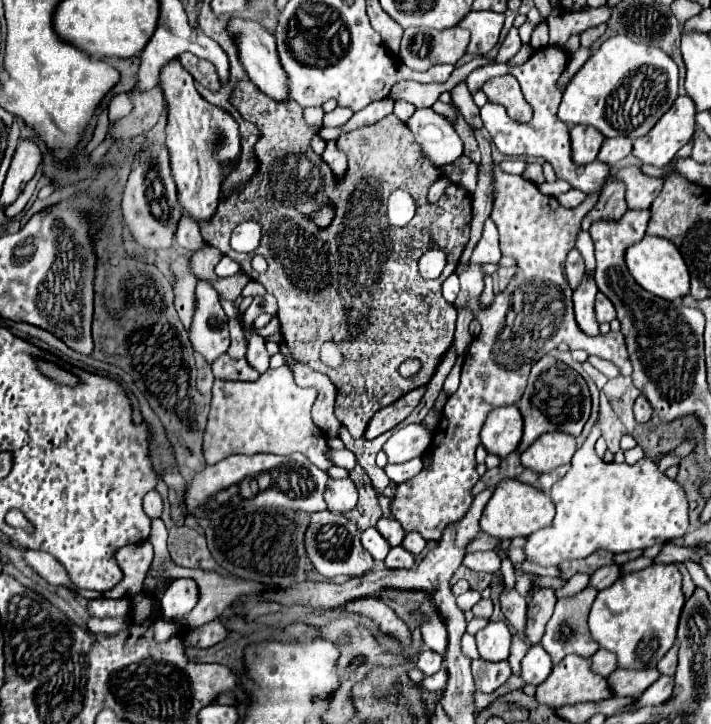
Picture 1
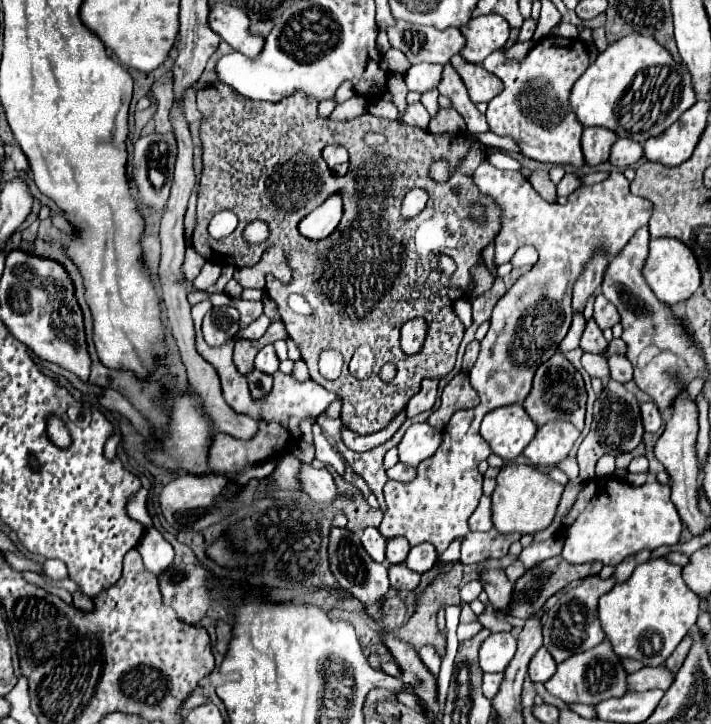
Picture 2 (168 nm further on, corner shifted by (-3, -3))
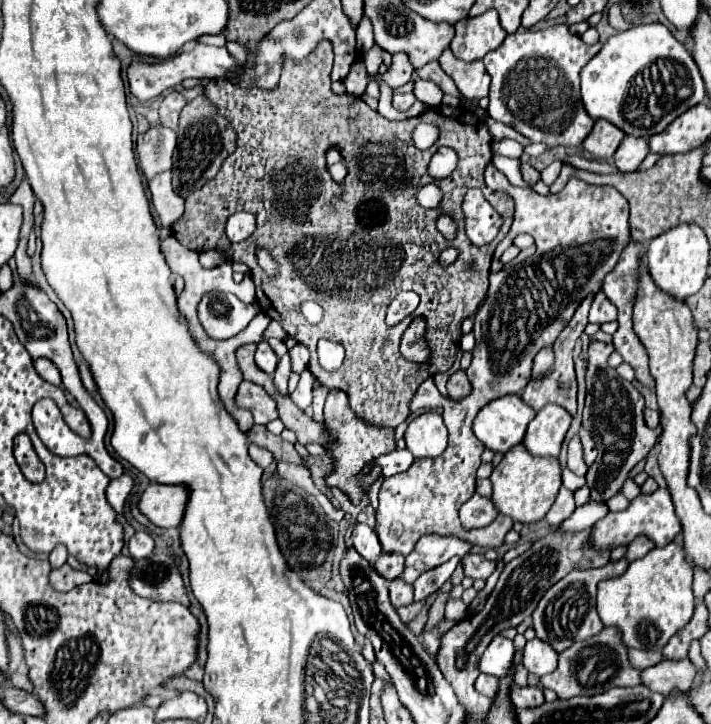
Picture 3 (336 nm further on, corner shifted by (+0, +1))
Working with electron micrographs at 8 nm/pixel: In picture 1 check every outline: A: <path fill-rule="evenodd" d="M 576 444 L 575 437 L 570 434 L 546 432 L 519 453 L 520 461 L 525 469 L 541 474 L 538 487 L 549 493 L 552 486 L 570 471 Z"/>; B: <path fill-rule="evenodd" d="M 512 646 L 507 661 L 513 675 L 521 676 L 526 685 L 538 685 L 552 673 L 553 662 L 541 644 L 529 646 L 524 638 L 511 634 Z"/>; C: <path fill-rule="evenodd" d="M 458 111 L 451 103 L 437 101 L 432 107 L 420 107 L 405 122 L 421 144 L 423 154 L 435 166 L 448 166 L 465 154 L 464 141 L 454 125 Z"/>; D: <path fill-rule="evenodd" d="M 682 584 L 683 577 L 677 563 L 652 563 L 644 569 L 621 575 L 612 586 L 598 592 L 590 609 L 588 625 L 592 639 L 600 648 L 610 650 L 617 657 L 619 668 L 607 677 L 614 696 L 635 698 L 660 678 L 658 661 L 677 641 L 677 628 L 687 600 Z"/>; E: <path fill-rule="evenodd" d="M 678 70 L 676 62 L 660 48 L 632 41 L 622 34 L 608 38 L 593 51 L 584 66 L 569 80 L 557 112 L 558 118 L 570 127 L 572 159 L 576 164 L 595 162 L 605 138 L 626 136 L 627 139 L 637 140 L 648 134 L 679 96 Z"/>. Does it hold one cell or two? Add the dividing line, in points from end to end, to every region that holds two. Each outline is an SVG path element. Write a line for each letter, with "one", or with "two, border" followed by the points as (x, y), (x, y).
A: two, border (570, 463), (559, 465), (541, 475)
B: two, border (530, 646), (520, 660), (521, 675)
C: two, border (431, 109), (442, 115), (453, 126)
D: two, border (619, 668), (638, 669), (656, 668)
E: two, border (570, 128), (574, 124), (593, 126), (605, 137)

